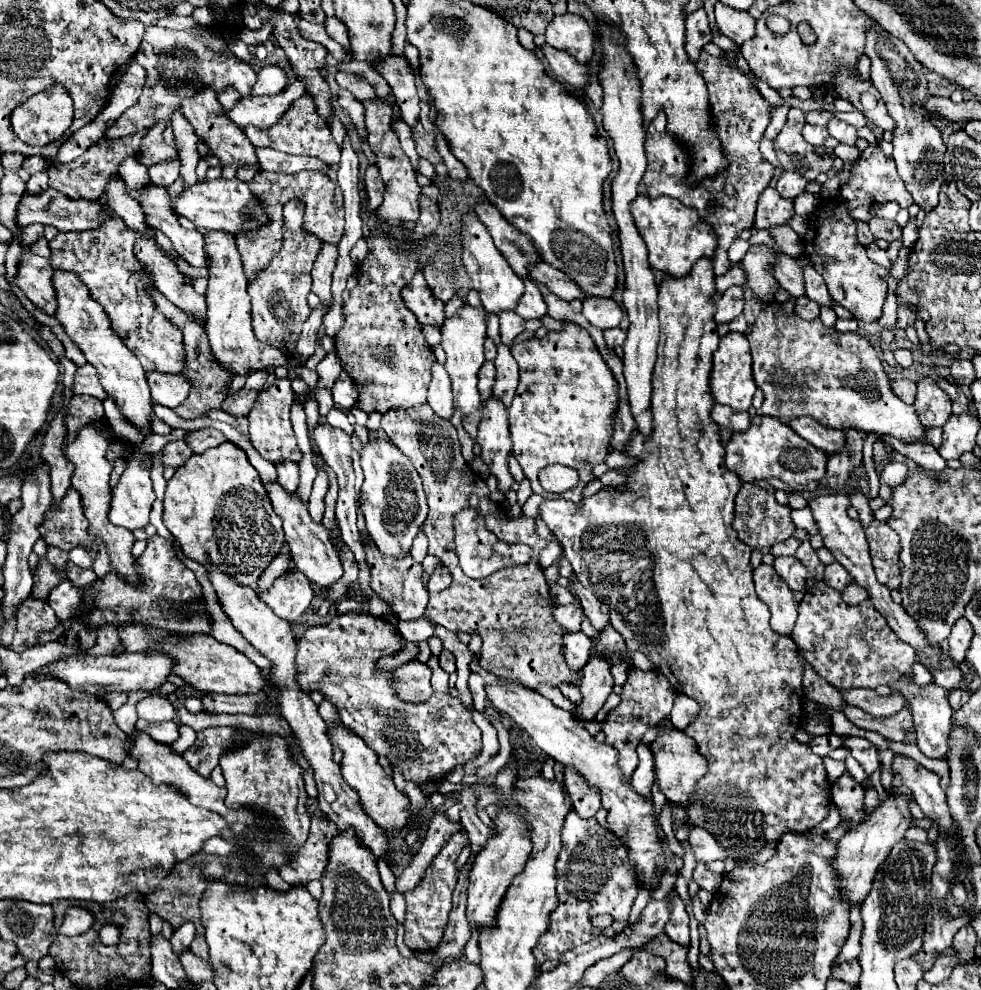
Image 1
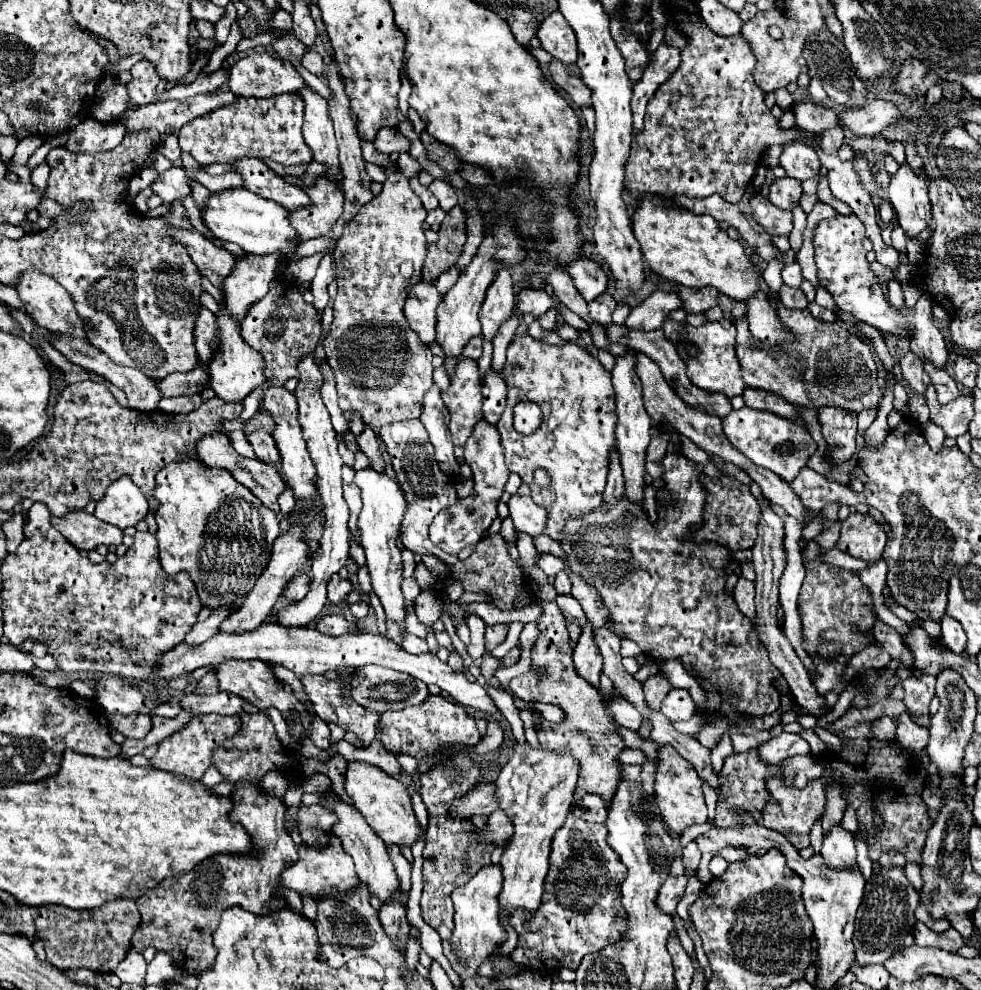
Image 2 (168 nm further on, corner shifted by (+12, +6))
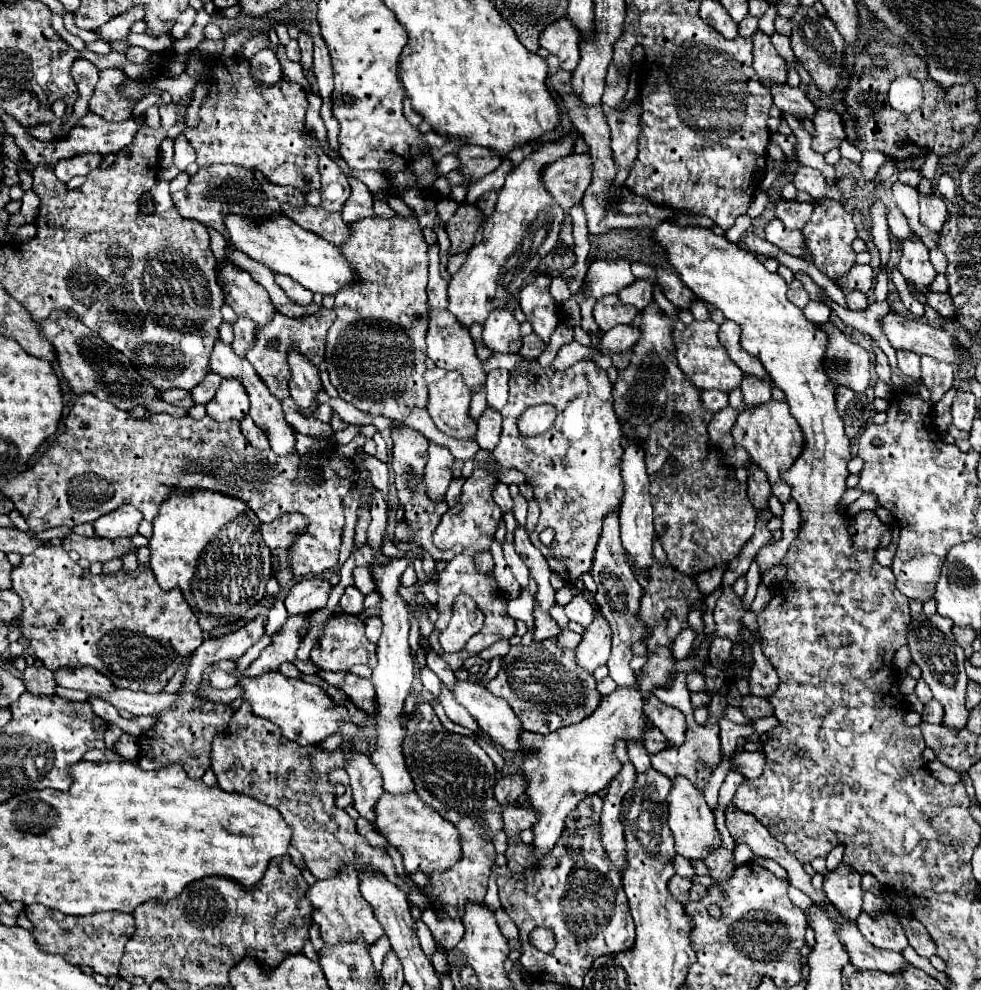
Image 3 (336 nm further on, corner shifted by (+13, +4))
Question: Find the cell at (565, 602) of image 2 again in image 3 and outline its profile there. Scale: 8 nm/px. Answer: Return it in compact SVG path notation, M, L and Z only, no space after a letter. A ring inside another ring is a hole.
M581 594L573 596L573 600L569 604L565 604L563 608L565 608L567 618L573 620L573 622L579 622L583 628L587 628L593 622L593 618L595 618L593 606Z

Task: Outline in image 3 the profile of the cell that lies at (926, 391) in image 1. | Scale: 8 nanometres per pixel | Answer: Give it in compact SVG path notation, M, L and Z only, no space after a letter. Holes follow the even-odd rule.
M897 350L897 364L899 364L899 370L901 370L903 374L907 374L907 376L913 376L913 378L919 378L919 376L921 376L919 356L917 356L917 354Z

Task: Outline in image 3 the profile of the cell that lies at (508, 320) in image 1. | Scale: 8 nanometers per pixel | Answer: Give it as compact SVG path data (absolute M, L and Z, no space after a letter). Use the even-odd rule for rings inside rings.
M491 370L485 382L487 406L493 410L501 410L507 404L509 396L509 372L507 370Z

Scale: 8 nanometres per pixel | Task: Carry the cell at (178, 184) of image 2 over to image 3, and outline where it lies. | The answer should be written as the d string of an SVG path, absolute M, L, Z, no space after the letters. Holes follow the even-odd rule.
M215 164L207 168L199 168L195 176L191 176L189 184L185 190L173 194L173 202L179 210L179 214L187 220L197 220L207 228L215 228L229 240L229 234L223 224L225 214L241 214L255 220L269 218L273 214L283 214L283 204L291 204L295 208L303 208L305 194L299 192L297 188L291 186L273 186L271 182L263 180L263 176L255 176L257 172L251 172L241 166L225 166L225 164Z

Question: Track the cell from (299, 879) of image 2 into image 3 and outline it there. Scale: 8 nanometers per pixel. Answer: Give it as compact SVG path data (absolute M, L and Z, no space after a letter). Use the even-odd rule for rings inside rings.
M343 868L343 872L339 872L339 876L335 876L335 878L317 880L309 888L307 898L311 900L311 904L315 908L313 922L319 926L321 940L325 942L325 946L355 942L359 938L365 942L365 946L371 946L383 936L383 928L377 922L371 904L359 892L359 874L355 870L351 874L347 874L347 868Z

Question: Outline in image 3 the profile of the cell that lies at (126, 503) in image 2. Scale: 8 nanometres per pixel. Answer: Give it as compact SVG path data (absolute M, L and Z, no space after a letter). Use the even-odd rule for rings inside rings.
M129 504L129 506L117 508L115 512L111 512L107 516L101 516L99 520L93 522L95 536L109 538L109 540L133 538L137 534L137 528L139 528L141 520L143 520L143 516L135 506Z

